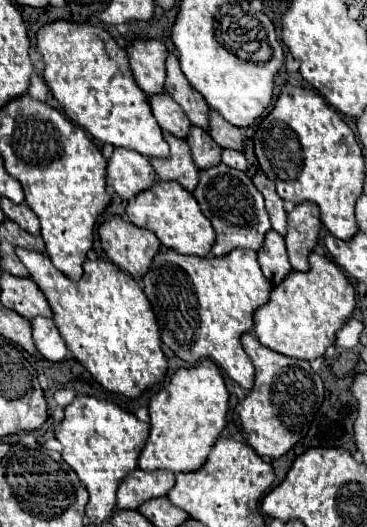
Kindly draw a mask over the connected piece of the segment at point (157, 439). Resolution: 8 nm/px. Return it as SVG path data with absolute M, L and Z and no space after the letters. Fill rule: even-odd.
M201 359L195 367L179 367L149 401L149 437L139 457L139 469L169 469L173 473L195 471L205 463L209 449L225 427L229 393L219 367Z

